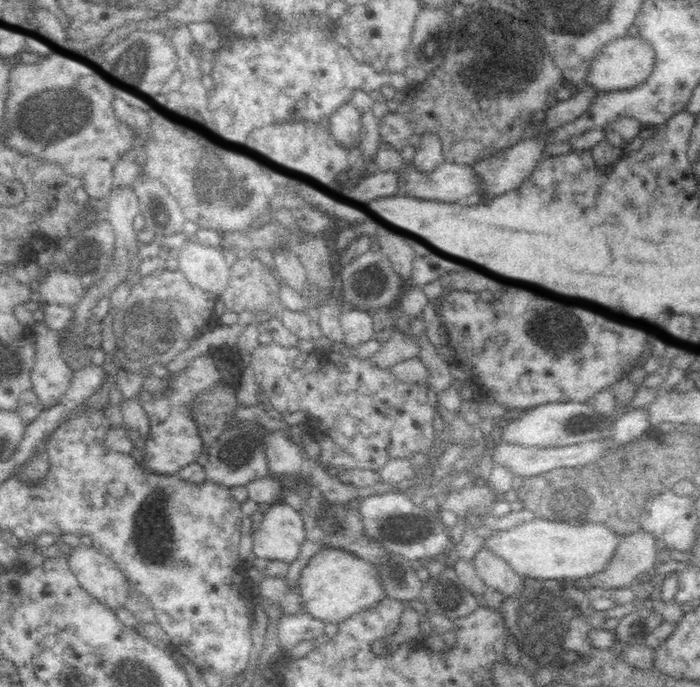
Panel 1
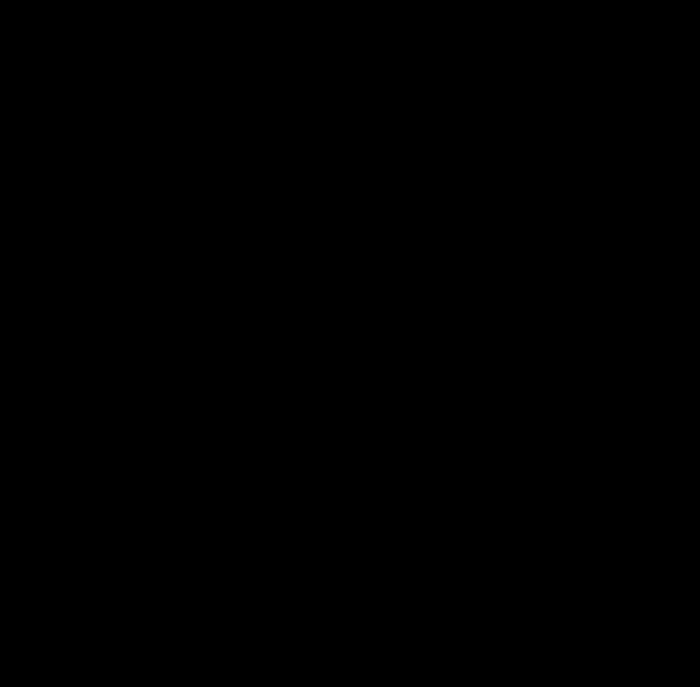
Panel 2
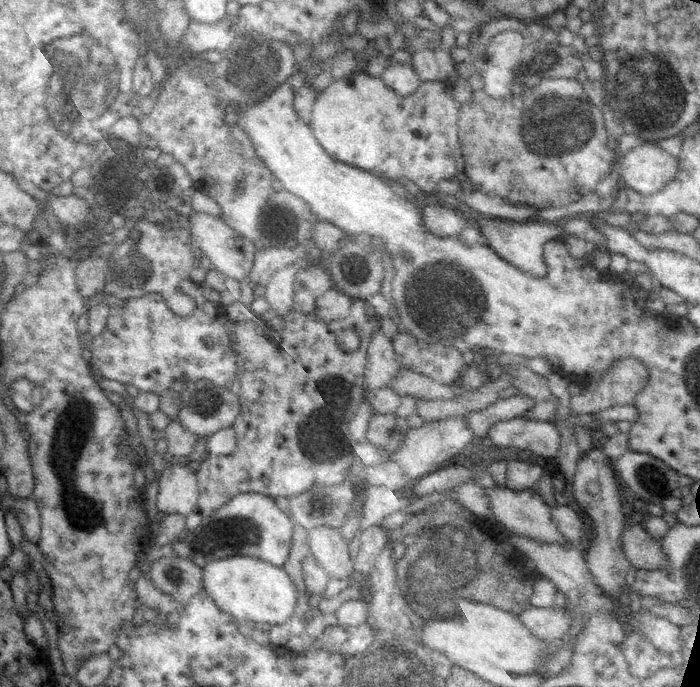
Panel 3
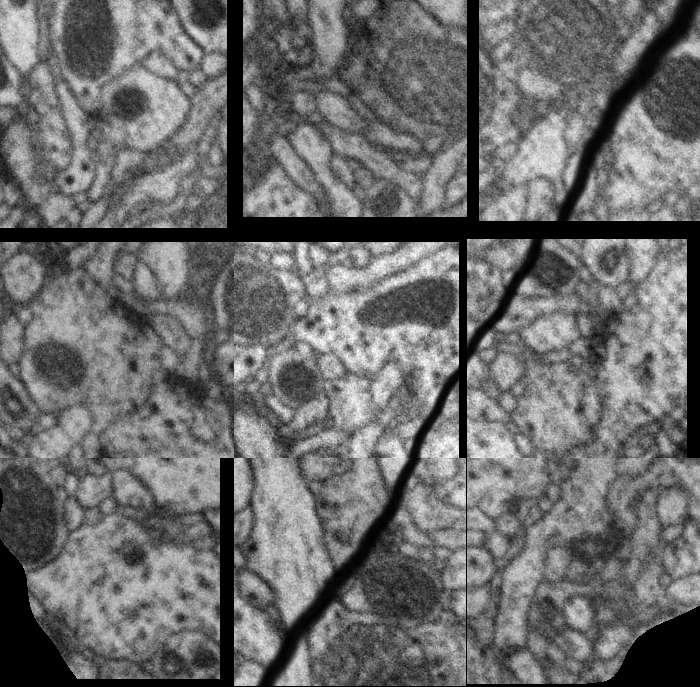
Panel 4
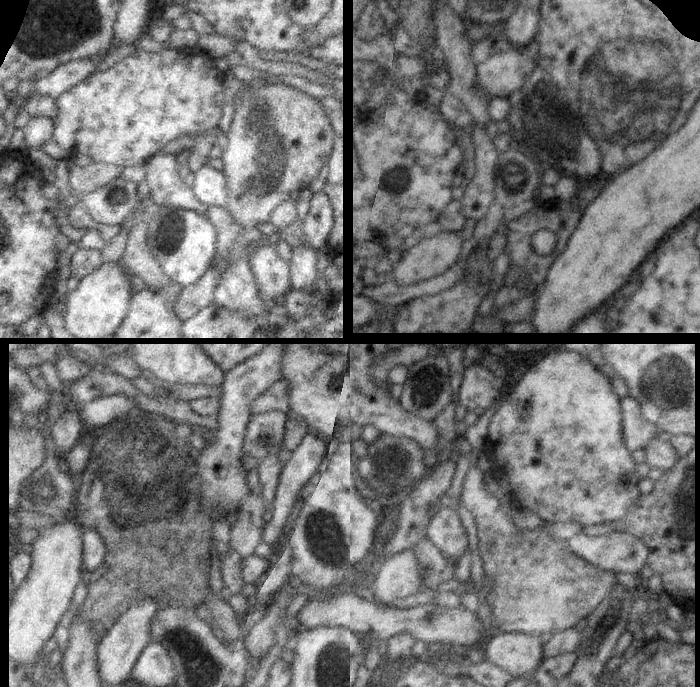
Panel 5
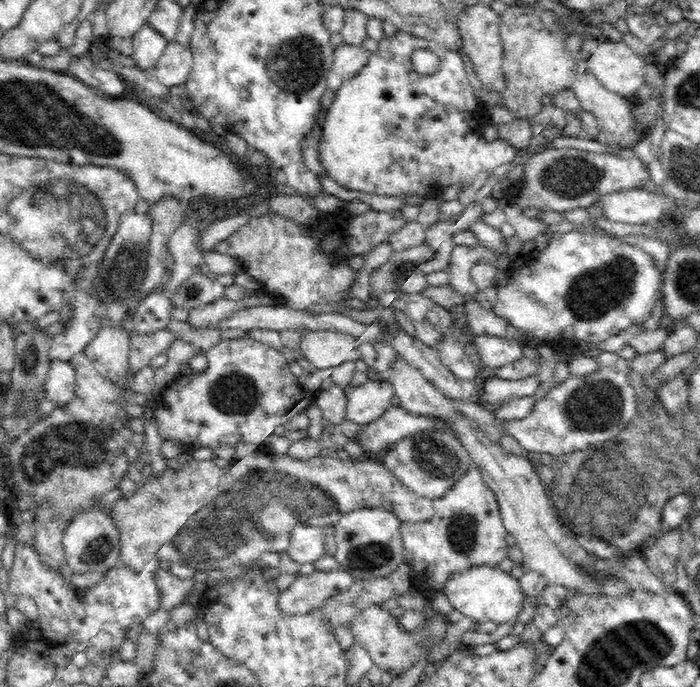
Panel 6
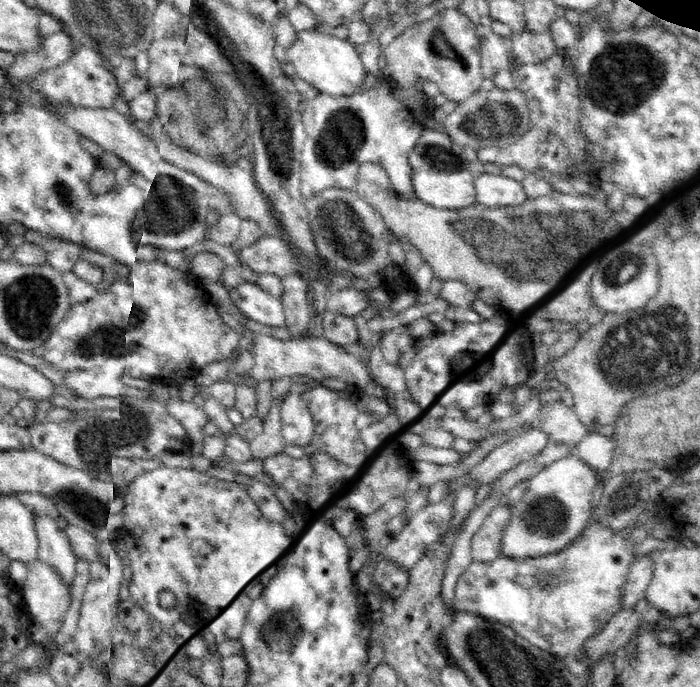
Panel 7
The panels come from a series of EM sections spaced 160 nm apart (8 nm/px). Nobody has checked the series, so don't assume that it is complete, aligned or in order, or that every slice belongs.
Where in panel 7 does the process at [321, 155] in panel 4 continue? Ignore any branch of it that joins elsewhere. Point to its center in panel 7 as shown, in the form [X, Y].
[260, 305]

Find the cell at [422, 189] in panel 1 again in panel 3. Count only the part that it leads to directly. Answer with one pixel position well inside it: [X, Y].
[521, 246]

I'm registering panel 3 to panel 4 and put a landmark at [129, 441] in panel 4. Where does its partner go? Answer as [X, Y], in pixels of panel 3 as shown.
[457, 110]

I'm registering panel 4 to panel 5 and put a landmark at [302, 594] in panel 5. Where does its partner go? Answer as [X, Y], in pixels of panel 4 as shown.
[210, 124]

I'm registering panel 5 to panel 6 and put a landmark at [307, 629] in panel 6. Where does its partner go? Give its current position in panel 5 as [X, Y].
[129, 143]

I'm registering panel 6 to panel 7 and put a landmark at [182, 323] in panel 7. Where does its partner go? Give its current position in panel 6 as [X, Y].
[537, 303]

